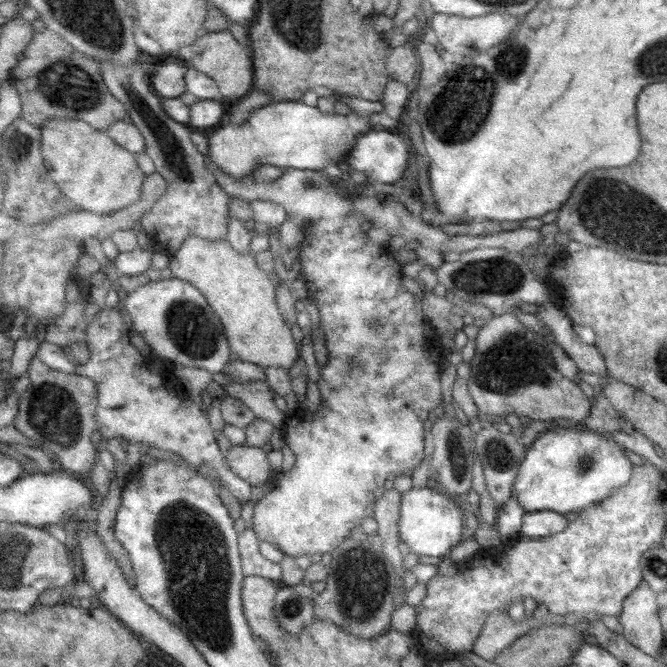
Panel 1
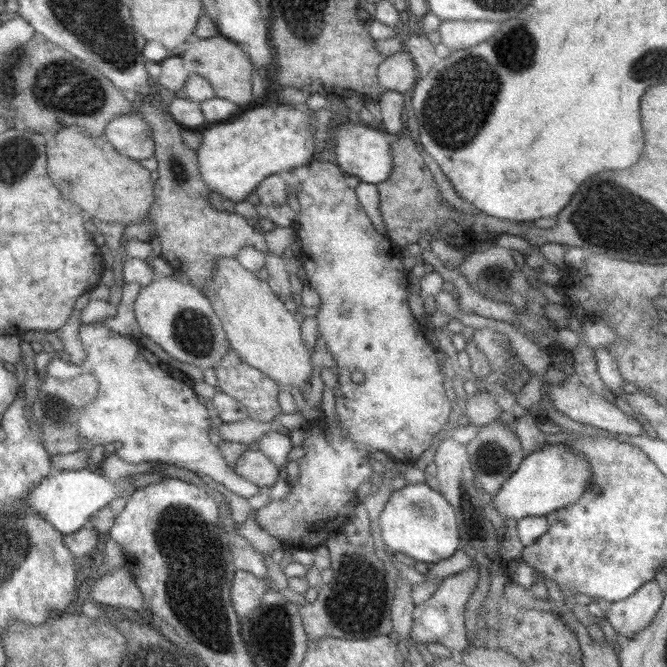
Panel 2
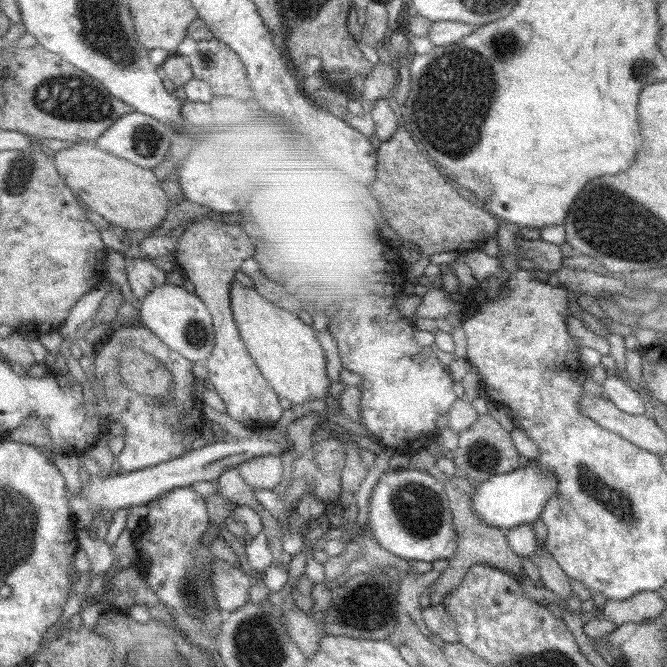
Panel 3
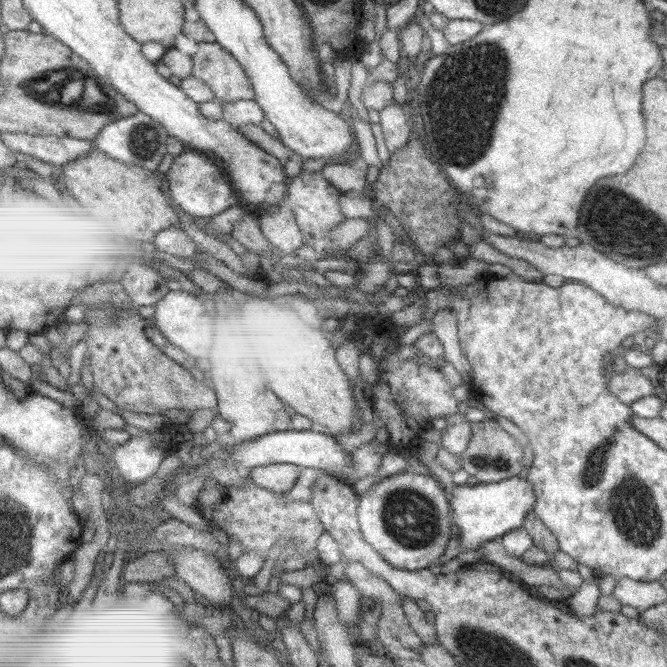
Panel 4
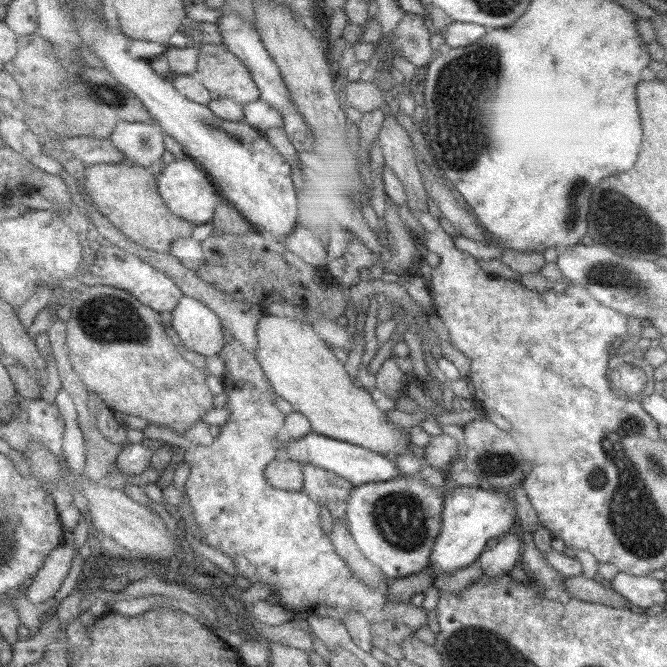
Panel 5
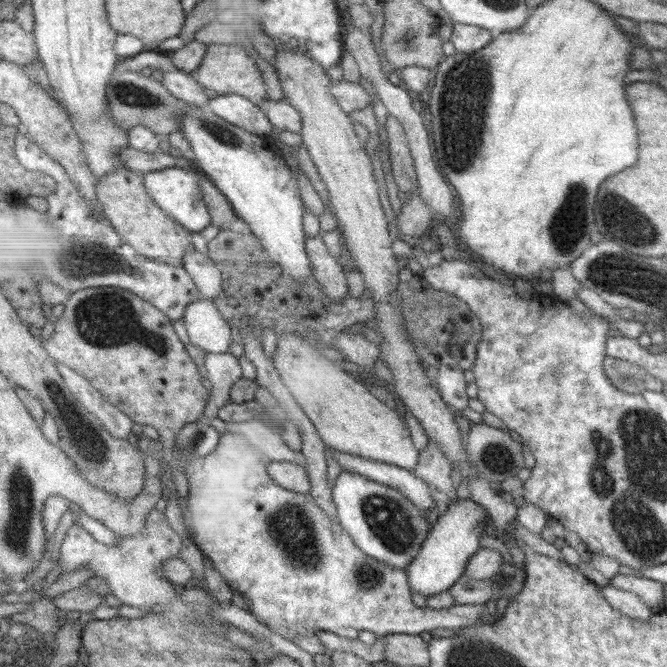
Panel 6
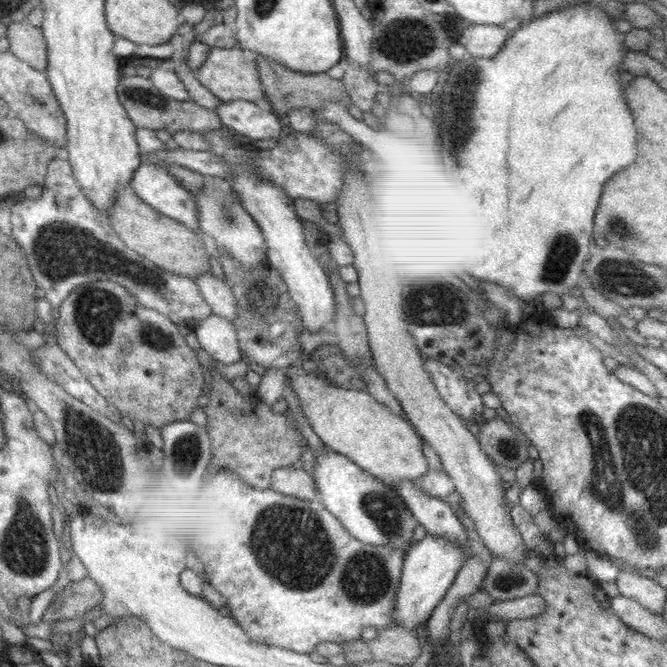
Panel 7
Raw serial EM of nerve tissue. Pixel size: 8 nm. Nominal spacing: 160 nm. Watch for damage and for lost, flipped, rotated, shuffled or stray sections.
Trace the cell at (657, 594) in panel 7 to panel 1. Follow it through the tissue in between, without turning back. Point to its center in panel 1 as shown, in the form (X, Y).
(640, 621)

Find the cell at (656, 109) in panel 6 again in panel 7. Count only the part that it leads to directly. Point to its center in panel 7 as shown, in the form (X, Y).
(662, 208)

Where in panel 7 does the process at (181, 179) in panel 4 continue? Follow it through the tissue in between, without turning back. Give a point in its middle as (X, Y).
(153, 183)

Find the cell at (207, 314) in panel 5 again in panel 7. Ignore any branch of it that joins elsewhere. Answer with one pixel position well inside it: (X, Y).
(214, 334)

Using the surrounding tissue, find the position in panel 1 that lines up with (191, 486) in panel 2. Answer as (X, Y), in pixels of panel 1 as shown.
(191, 486)

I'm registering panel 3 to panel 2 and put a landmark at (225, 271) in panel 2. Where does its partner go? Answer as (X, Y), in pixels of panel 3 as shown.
(224, 275)

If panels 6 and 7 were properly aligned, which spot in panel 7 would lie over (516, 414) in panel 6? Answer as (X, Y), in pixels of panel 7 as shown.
(519, 409)

